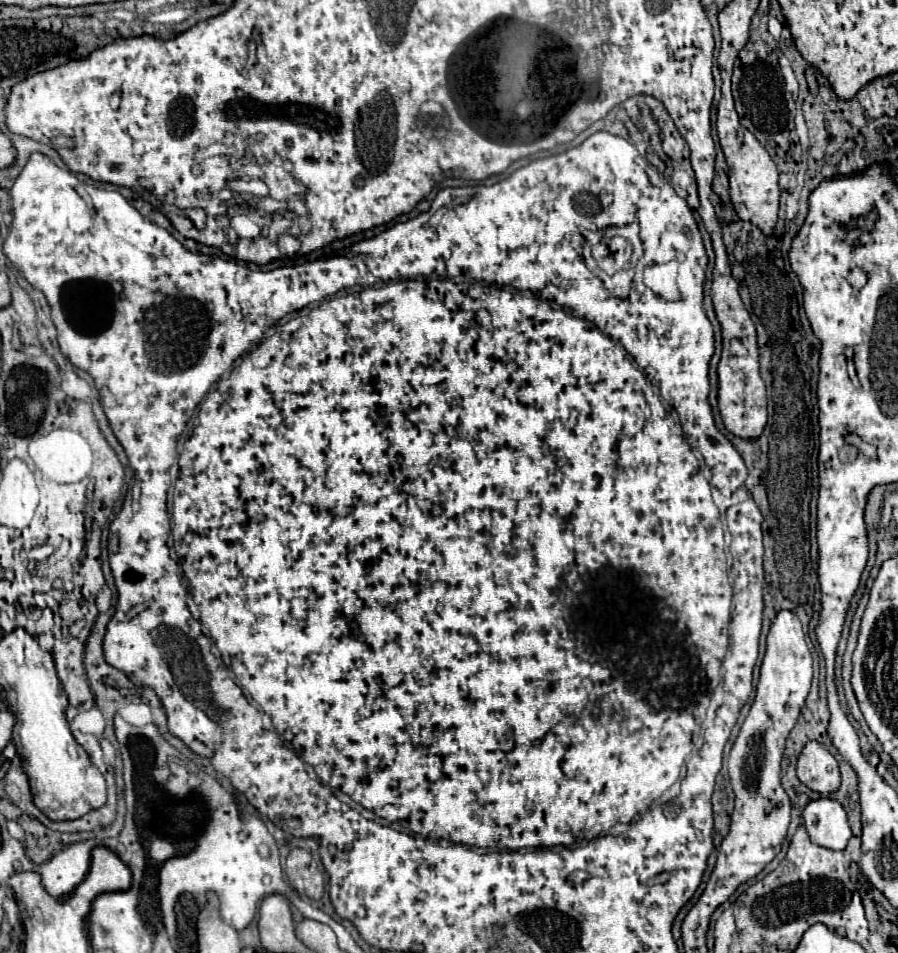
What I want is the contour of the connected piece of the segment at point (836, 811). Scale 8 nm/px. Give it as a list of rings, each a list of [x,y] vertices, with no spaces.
[[[835,799],[811,801],[803,811],[803,819],[811,841],[833,851],[843,851],[853,835],[845,809]]]

